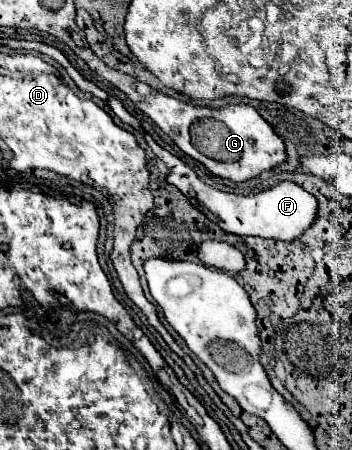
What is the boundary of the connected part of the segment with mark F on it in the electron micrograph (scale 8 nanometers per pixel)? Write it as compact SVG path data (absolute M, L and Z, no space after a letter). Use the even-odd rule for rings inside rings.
M146 133L144 138L148 147L154 151L154 155L160 161L166 163L166 167L168 167L166 181L170 185L178 187L188 197L190 203L200 207L210 221L218 223L228 233L292 241L292 239L300 237L302 231L308 229L312 225L314 217L316 217L316 209L318 209L316 199L308 191L304 191L300 185L296 185L292 181L280 181L280 183L276 183L276 185L272 185L272 187L268 187L268 189L264 189L260 193L252 193L252 195L224 193L224 191L218 191L218 189L206 185L182 159L178 159L172 153L168 153L158 143L154 143L151 135Z

